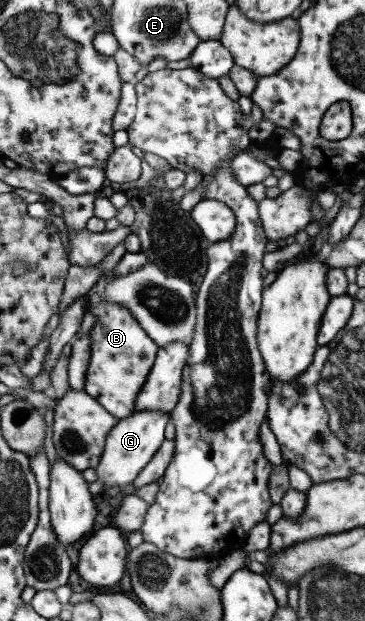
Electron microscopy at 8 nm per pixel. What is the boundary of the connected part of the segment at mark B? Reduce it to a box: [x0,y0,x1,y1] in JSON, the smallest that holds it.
[83,301,157,420]

